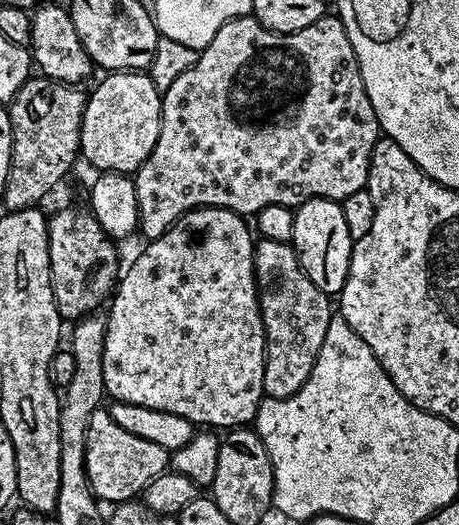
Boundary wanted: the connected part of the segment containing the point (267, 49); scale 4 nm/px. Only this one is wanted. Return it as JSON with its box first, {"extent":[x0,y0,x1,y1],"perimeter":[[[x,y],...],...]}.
{"extent":[133,16,381,240],"perimeter":[[[254,16],[245,18],[234,18],[229,20],[219,29],[217,36],[213,36],[213,40],[209,40],[209,44],[204,50],[198,51],[195,63],[188,70],[183,70],[171,83],[168,84],[167,90],[162,91],[163,99],[163,119],[161,120],[161,132],[157,136],[157,144],[153,148],[151,155],[145,160],[145,164],[141,164],[141,168],[135,171],[133,181],[135,183],[135,191],[137,192],[137,208],[139,209],[139,230],[144,234],[144,239],[154,240],[159,238],[166,230],[176,222],[177,219],[185,217],[188,210],[202,210],[204,206],[216,206],[222,210],[232,210],[235,214],[244,216],[254,216],[259,213],[261,208],[269,208],[273,204],[281,204],[282,206],[297,207],[302,202],[309,201],[310,198],[328,198],[337,203],[342,203],[345,196],[349,196],[352,192],[364,189],[367,185],[367,177],[369,176],[369,160],[373,156],[373,148],[377,144],[377,140],[381,137],[379,121],[377,120],[377,112],[373,112],[373,104],[369,100],[369,96],[365,92],[365,84],[361,80],[361,68],[357,64],[357,56],[353,52],[353,44],[349,40],[349,36],[343,27],[343,21],[337,16],[325,16],[321,20],[317,20],[317,24],[309,24],[309,28],[301,28],[301,32],[293,32],[292,34],[274,34],[273,31],[267,30]]]}

